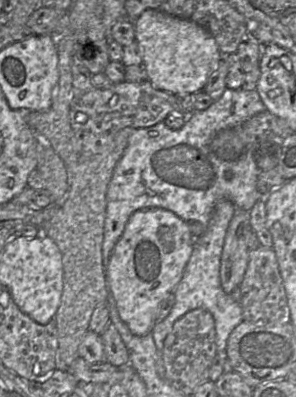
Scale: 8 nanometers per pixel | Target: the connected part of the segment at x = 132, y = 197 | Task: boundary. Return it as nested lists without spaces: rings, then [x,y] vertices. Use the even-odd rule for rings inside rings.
[[[227,87],[225,89],[225,91],[223,92],[223,94],[221,95],[221,97],[218,100],[213,101],[213,103],[207,109],[205,109],[203,111],[194,111],[194,113],[192,113],[191,115],[188,115],[185,125],[179,130],[170,129],[169,127],[166,126],[166,124],[164,122],[160,122],[152,127],[139,128],[139,129],[134,130],[129,138],[128,147],[127,147],[124,155],[122,156],[122,158],[120,159],[120,161],[118,162],[118,164],[116,165],[116,167],[114,169],[111,181],[108,186],[107,195],[106,195],[106,199],[107,199],[106,220],[105,220],[105,227],[104,227],[103,247],[102,247],[102,257],[103,257],[103,263],[104,263],[105,270],[106,270],[111,253],[112,253],[116,243],[121,238],[131,215],[135,211],[143,210],[143,209],[150,209],[150,208],[167,209],[167,210],[174,212],[178,217],[180,217],[182,220],[184,220],[187,223],[188,222],[201,223],[205,230],[204,234],[199,239],[197,239],[196,242],[194,243],[193,252],[192,252],[192,255],[191,255],[191,257],[187,263],[187,266],[184,270],[183,277],[182,277],[180,283],[178,284],[178,286],[176,287],[176,289],[174,290],[175,304],[174,304],[170,314],[162,322],[156,323],[152,332],[151,332],[153,335],[155,344],[156,344],[157,352],[159,352],[159,354],[162,354],[163,347],[164,347],[164,341],[166,339],[166,337],[173,330],[173,327],[174,327],[174,324],[176,323],[176,321],[178,321],[186,313],[188,313],[192,310],[204,309],[213,315],[214,321],[215,321],[215,329],[216,329],[217,352],[226,352],[227,341],[229,339],[229,336],[231,335],[233,330],[244,321],[240,301],[238,303],[231,295],[226,294],[221,286],[221,280],[220,280],[221,257],[222,257],[223,247],[224,247],[224,243],[225,243],[225,237],[226,237],[230,222],[234,216],[235,210],[243,209],[245,211],[250,212],[250,210],[256,204],[256,202],[262,198],[261,193],[257,189],[258,176],[262,172],[262,170],[257,166],[257,163],[256,163],[257,156],[256,155],[254,155],[252,153],[244,153],[237,160],[225,161],[225,160],[222,160],[221,158],[219,158],[212,151],[211,143],[212,143],[213,139],[215,138],[215,136],[218,133],[220,133],[221,131],[223,131],[225,129],[236,127],[236,126],[242,124],[243,122],[247,121],[254,115],[256,115],[260,112],[263,112],[265,110],[267,110],[267,109],[266,109],[263,101],[261,100],[261,97],[257,90],[243,90],[242,88],[230,89]],[[227,171],[231,171],[233,173],[233,177],[230,180],[227,180],[225,178],[225,173]]]

